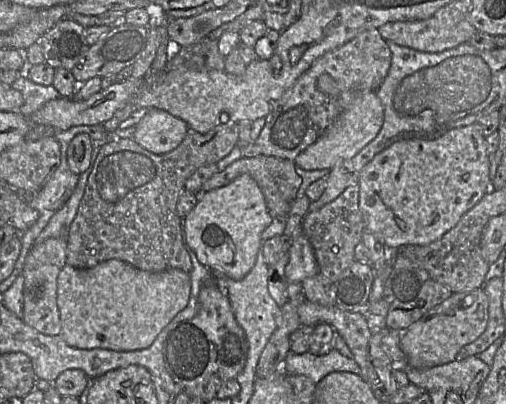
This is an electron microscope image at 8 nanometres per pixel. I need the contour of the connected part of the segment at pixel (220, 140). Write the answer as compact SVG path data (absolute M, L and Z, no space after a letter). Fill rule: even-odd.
M229 121L207 133L199 133L189 127L181 144L166 154L154 154L133 138L121 138L104 144L93 163L84 195L68 231L66 263L75 268L91 268L103 261L118 259L149 272L177 268L190 273L192 262L182 244L182 218L177 212L179 195L185 189L186 180L197 169L217 164L238 141L238 123Z

